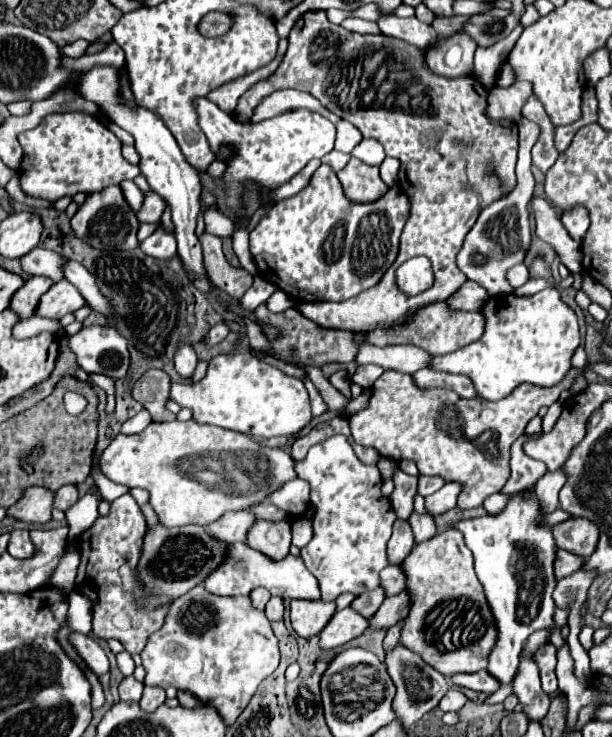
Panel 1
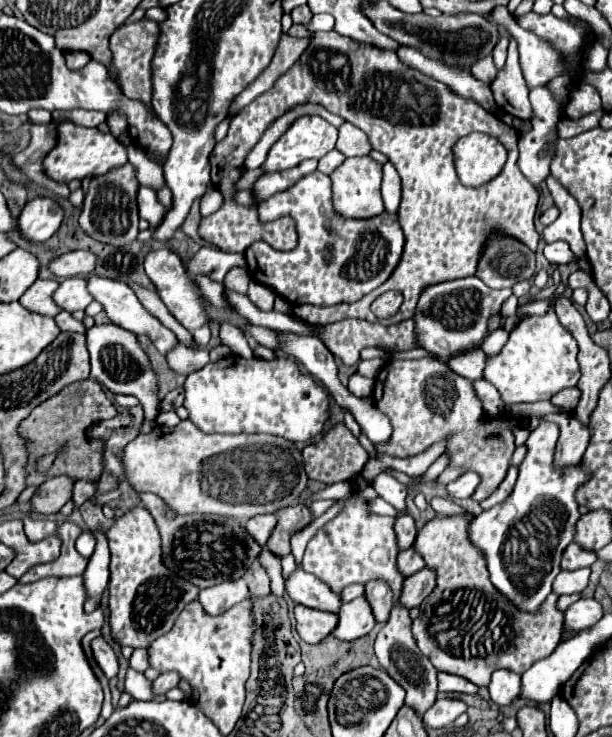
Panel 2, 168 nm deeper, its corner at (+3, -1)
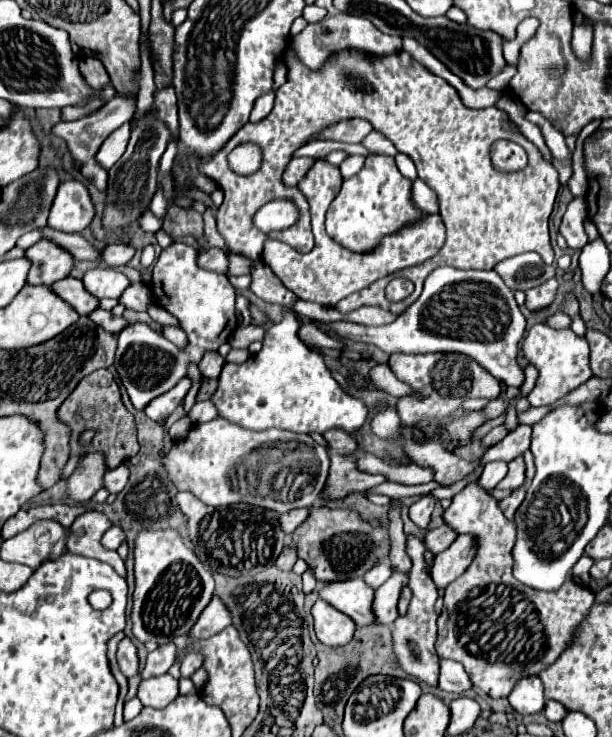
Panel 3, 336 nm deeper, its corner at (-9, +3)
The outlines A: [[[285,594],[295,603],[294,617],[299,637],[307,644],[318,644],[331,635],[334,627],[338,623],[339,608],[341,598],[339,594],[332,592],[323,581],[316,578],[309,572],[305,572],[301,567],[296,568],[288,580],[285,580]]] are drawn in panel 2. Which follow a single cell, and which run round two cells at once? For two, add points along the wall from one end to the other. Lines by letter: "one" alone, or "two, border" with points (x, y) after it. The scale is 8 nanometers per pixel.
A: two, border (295, 604), (300, 603), (315, 609), (336, 613)

